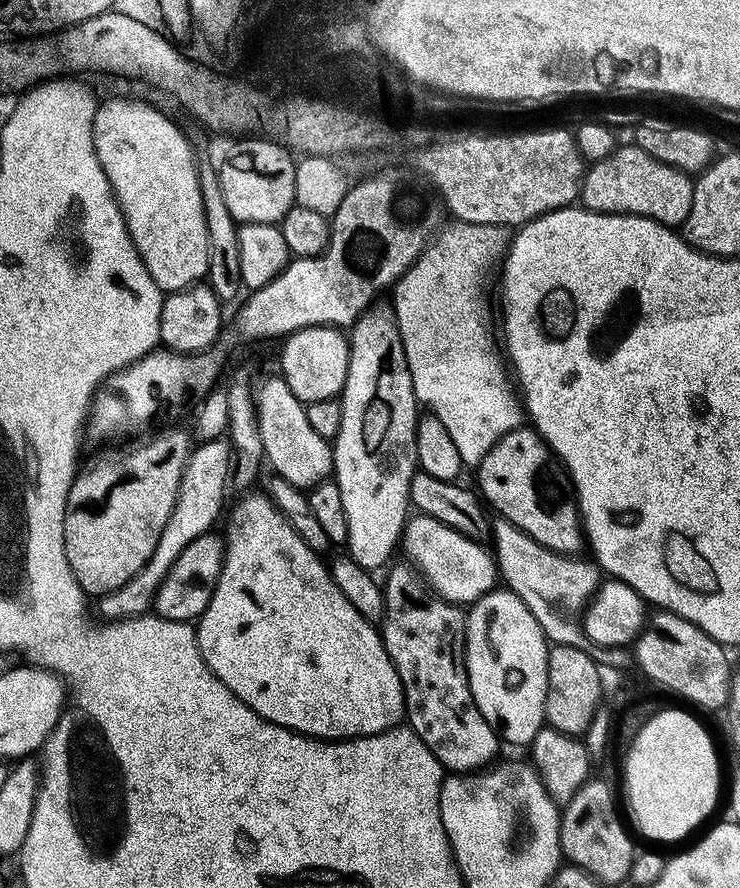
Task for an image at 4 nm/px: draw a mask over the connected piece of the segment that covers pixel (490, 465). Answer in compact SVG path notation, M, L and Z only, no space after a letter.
M519 426L506 433L482 458L478 473L479 495L491 511L492 508L496 511L497 517L514 522L534 542L542 542L542 546L555 552L576 554L581 551L579 548L585 547L580 509L576 507L573 493L566 490L566 480L556 457L535 428Z

